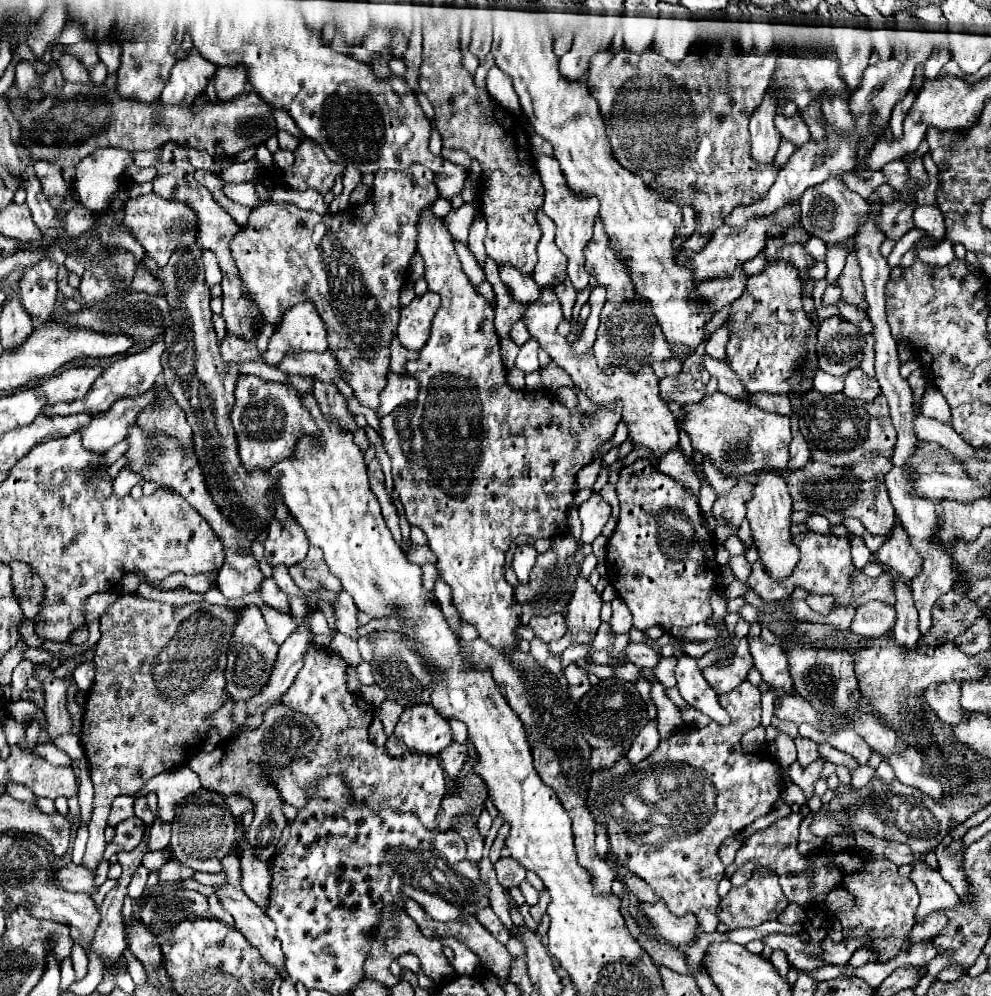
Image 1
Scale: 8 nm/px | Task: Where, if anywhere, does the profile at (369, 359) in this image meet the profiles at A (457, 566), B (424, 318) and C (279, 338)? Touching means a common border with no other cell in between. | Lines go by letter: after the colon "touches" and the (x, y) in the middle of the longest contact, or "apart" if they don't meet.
A: touches (416, 226)
B: touches (398, 320)
C: touches (316, 311)

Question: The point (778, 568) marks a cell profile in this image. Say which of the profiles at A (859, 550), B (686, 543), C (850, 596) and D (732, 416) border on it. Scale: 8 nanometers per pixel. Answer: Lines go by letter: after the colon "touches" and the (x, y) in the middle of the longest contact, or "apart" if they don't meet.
A: apart
B: apart
C: touches (791, 571)
D: touches (765, 468)

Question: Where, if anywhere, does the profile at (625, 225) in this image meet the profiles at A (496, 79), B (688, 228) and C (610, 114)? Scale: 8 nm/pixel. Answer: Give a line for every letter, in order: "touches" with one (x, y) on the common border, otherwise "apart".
A: touches (512, 85)
B: touches (678, 228)
C: touches (627, 169)

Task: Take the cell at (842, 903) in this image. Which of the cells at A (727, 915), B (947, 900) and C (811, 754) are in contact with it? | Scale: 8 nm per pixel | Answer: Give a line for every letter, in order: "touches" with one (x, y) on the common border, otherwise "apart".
A: touches (777, 880)
B: touches (918, 893)
C: apart

